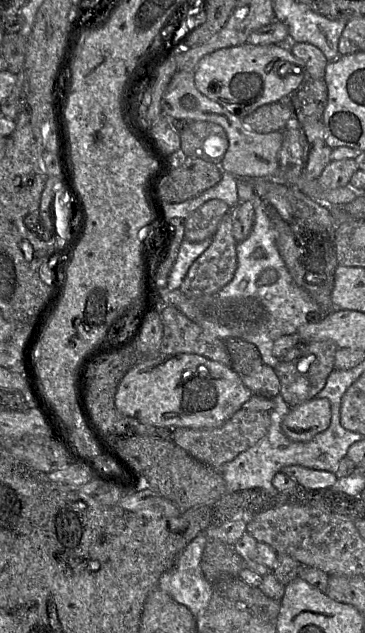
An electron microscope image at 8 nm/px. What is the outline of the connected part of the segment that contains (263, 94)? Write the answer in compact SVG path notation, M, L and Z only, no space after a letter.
M291 40L281 44L241 44L202 57L194 73L197 90L239 118L258 107L287 100L307 79L305 63L291 53Z

